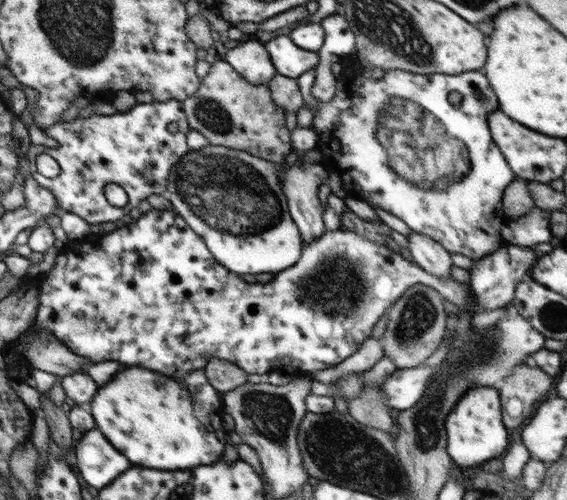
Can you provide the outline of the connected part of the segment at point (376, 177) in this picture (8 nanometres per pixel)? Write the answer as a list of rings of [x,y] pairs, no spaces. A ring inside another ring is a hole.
[[[355,52],[343,57],[340,63],[343,70],[339,74],[333,73],[337,93],[327,102],[311,94],[316,67],[296,79],[304,104],[313,110],[311,128],[318,139],[315,149],[321,154],[319,163],[325,165],[329,173],[339,174],[348,194],[360,197],[373,209],[381,208],[396,216],[411,231],[429,236],[451,254],[465,255],[475,260],[505,245],[501,228],[510,219],[503,212],[502,198],[507,186],[517,177],[491,140],[487,120],[491,112],[499,109],[499,103],[483,71],[470,71],[456,76],[423,76],[405,70],[388,70],[381,80],[374,80],[364,76],[374,65]],[[451,92],[461,94],[461,102],[457,107],[447,100]]]

